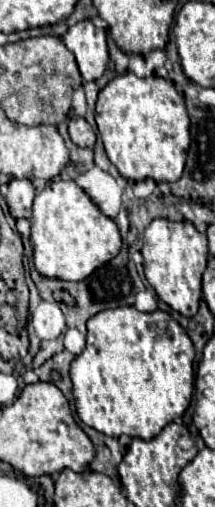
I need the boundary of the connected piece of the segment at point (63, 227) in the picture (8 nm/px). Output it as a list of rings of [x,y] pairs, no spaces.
[[[49,180],[43,190],[37,192],[33,202],[33,216],[31,216],[31,242],[33,242],[33,262],[41,276],[51,280],[67,280],[67,282],[81,282],[97,268],[113,260],[121,250],[121,234],[115,222],[91,202],[91,198],[73,182],[73,180]]]

